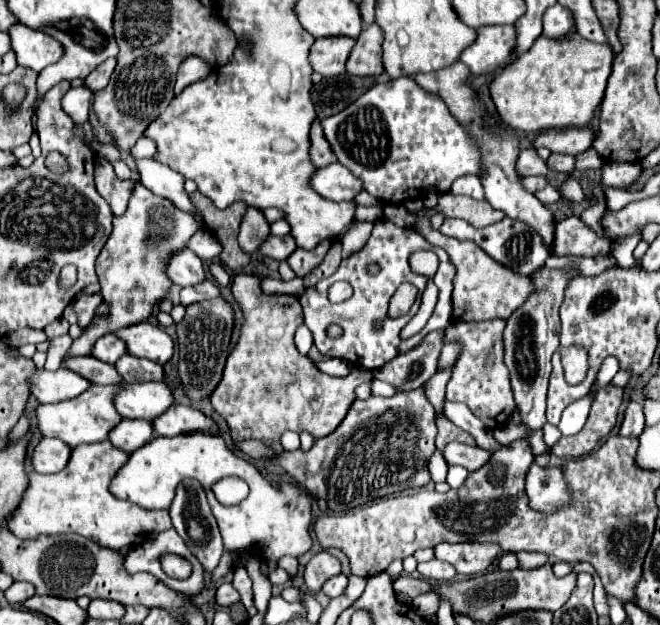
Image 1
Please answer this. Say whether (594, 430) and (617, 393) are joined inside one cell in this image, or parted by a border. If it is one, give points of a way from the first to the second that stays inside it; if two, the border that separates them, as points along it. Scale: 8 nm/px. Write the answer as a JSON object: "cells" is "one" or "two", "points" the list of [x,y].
{"cells":"one","points":[[599,409]]}

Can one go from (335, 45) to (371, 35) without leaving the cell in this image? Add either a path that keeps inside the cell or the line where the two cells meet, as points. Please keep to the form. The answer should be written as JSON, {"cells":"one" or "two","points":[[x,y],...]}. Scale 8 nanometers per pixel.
{"cells":"two","points":[[346,74],[346,64],[348,58],[350,57],[350,54],[352,53],[352,50],[354,49],[356,39]]}

